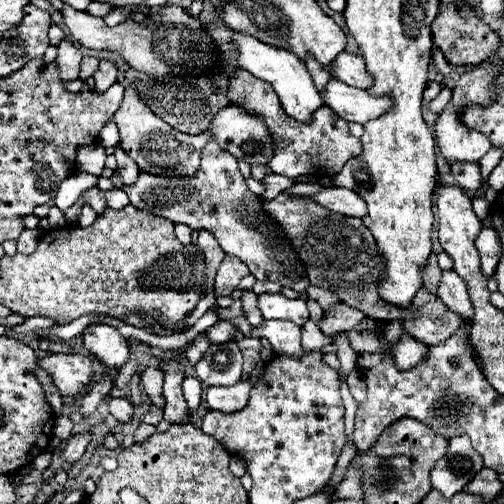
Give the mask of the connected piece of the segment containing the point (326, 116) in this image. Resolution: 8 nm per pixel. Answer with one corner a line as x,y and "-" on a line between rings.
238,68
230,76
226,96
232,106
244,108
244,112
258,116
266,124
266,128
272,136
272,144
274,144
274,152
268,162
268,168
274,174
288,176
288,178
296,178
302,174
316,176
316,178
334,176
336,172
340,172
340,168
344,168
348,158
358,156
362,152
362,142
350,134
348,122
340,120
340,116
336,116
336,112
332,112
332,108
320,106
312,114
310,122
294,120
292,116
288,116
284,112
274,88
268,82
262,82
256,76
252,76
244,68

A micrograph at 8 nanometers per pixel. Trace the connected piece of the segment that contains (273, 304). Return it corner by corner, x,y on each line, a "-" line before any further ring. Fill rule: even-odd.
260,294
258,308
266,320
290,320
302,326
308,320
308,306
304,300
290,300
282,294

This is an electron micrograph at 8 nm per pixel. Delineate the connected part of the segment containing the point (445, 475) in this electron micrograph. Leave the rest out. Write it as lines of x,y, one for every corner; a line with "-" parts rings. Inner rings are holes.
468,436
450,440
446,456
432,468
432,488
440,490
444,498
452,498
482,470
480,454
472,448

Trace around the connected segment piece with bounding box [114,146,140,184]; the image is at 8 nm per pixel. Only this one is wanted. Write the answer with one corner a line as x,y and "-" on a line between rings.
116,146
114,156
116,156
116,160
118,160
118,172
120,172
120,176
122,176
122,182
124,182
124,184
132,184
132,182
136,180
138,172
140,172
138,166
136,166
136,162
134,162
132,158
128,158
128,154
126,154
120,146

